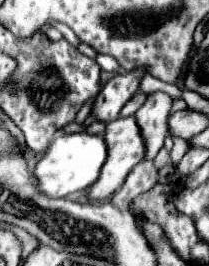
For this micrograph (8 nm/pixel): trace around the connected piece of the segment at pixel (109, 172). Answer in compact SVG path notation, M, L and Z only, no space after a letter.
M123 117L107 123L107 163L101 169L99 179L89 191L91 199L103 199L113 195L127 179L129 171L143 161L145 143L135 117Z

